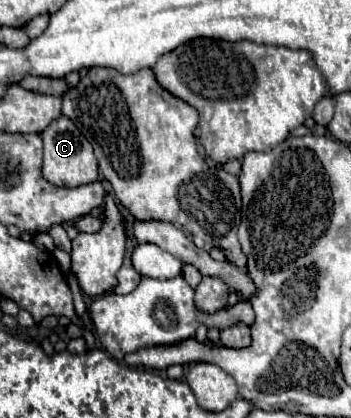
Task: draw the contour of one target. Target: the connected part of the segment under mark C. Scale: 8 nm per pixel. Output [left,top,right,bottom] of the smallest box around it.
[42,117,98,187]

